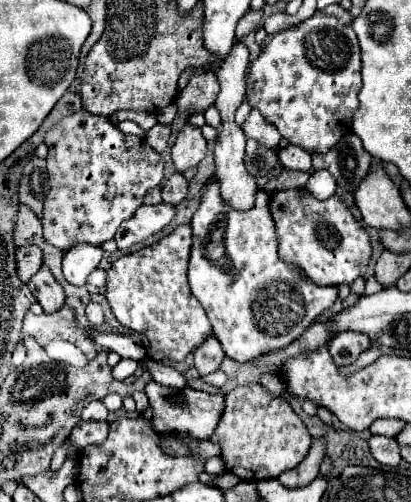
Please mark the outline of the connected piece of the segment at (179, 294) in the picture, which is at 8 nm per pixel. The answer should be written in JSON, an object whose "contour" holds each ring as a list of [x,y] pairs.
{"contour":[[[176,226],[170,236],[164,236],[162,240],[136,250],[128,256],[118,258],[112,268],[108,270],[108,284],[106,284],[106,300],[116,316],[116,320],[148,338],[150,342],[150,356],[152,360],[184,360],[186,354],[190,354],[206,336],[212,334],[210,322],[206,318],[204,308],[196,300],[196,296],[190,292],[188,286],[188,254],[190,254],[190,238],[192,230],[190,226]]]}

